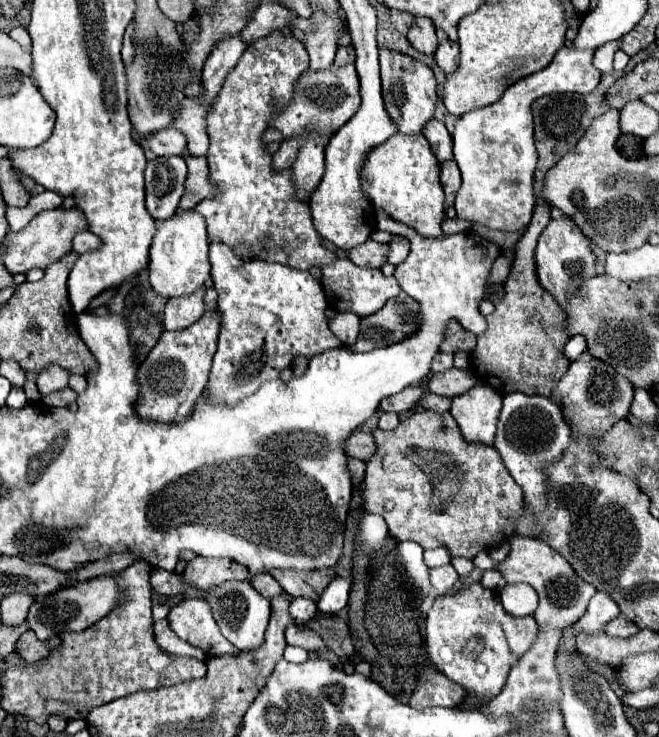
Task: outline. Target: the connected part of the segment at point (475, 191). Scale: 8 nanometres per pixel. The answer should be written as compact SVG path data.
M564 46L554 54L554 60L546 68L514 82L498 102L468 112L458 120L452 134L454 160L462 172L462 186L454 204L458 220L504 232L520 232L528 226L536 202L536 148L530 106L536 98L554 92L592 92L602 76L592 66L592 54L594 50L574 50L572 46Z

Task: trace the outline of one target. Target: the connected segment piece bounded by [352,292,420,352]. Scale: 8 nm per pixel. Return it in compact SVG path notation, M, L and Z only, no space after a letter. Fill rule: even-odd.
M400 292L396 298L390 298L378 312L364 316L360 322L360 336L352 350L368 352L372 348L390 346L414 334L420 322L416 322L418 302L406 292Z

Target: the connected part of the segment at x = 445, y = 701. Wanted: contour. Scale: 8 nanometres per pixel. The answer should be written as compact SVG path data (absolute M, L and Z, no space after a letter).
M426 670L420 674L418 688L414 690L410 698L412 708L432 708L432 706L444 706L444 708L456 708L464 700L464 688L454 684L450 678L446 678L442 672Z

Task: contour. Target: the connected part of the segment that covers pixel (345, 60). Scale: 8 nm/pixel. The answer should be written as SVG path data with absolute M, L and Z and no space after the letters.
M338 48L334 64L344 66L344 64L350 64L350 62L354 62L354 48Z

